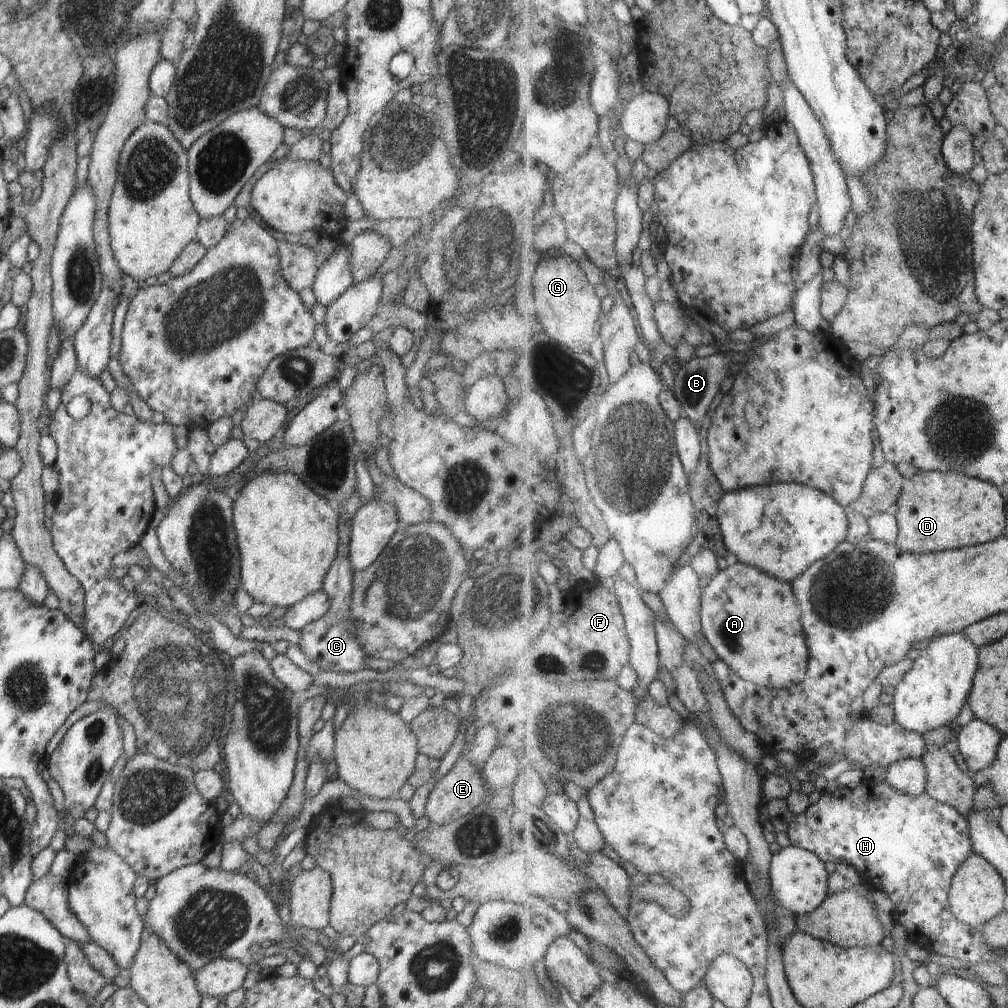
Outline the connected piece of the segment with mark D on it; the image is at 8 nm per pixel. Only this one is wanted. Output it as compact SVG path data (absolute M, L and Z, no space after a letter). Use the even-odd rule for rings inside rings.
M920 470L912 478L905 479L902 496L898 498L892 510L900 526L896 546L901 546L912 553L948 552L960 548L973 548L995 542L1007 535L1007 501L1002 488L963 473Z

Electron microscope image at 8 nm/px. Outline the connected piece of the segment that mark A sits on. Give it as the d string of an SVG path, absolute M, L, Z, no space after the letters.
M732 560L730 566L726 569L722 569L718 572L711 582L704 588L703 594L703 632L705 636L710 641L710 644L714 647L714 650L720 656L720 659L724 660L738 676L749 680L750 682L755 682L762 687L775 688L776 690L792 689L794 684L800 684L806 680L806 674L809 673L809 667L811 664L811 648L808 646L808 637L806 628L804 628L804 609L800 598L796 596L796 589L794 588L794 583L787 583L770 573L761 569L761 567L756 568L754 565L749 565L746 563L738 562L738 560Z

